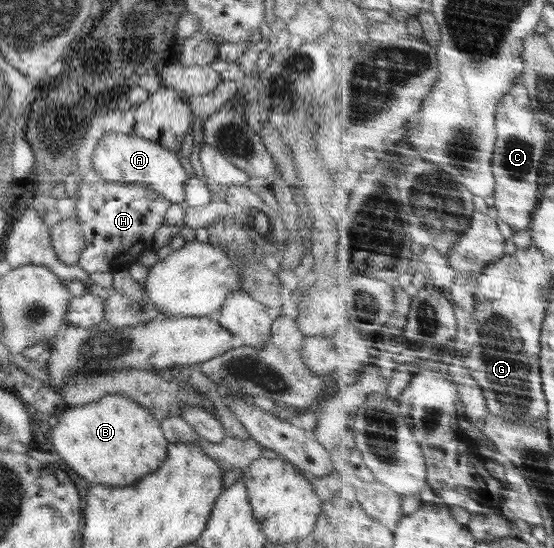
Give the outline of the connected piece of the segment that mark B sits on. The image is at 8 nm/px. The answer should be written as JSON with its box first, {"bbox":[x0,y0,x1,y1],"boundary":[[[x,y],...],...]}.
{"bbox":[53,394,168,485],"boundary":[[[118,394],[103,395],[84,407],[68,406],[53,427],[55,453],[80,477],[102,485],[132,485],[166,460],[168,441],[161,422],[138,402]]]}

